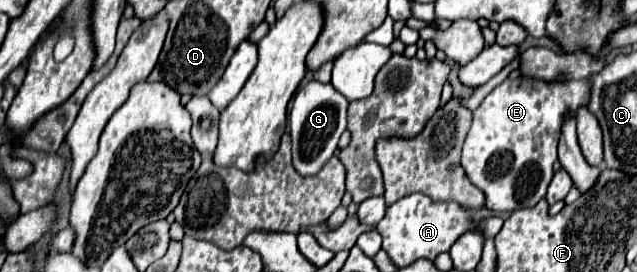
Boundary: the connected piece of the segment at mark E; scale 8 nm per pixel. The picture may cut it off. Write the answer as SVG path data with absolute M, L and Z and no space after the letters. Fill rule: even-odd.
M520 76L516 80L506 78L484 98L464 140L462 166L470 182L484 192L486 208L516 212L536 206L546 196L554 176L560 128L566 114L576 116L580 106L588 106L590 86L590 80L544 82Z

